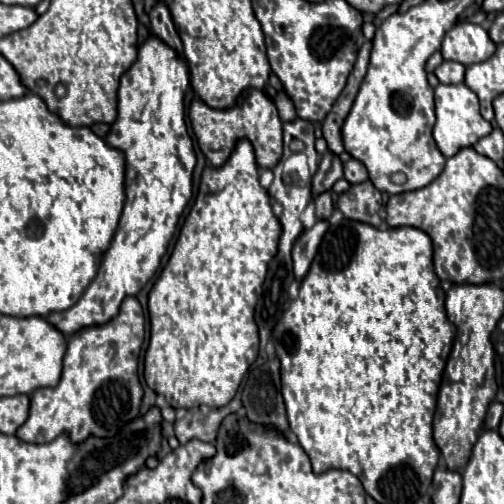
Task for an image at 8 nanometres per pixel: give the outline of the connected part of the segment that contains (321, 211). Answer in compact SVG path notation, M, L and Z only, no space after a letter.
M322 192L318 196L314 196L314 206L316 206L316 218L328 218L328 214L332 214L332 198L330 192Z

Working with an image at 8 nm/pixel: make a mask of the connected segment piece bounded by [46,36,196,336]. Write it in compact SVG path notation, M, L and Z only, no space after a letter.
M150 36L138 52L138 60L120 80L120 114L112 124L106 142L126 156L126 202L118 230L100 258L94 282L80 300L64 310L46 316L64 336L80 328L104 324L116 316L126 296L136 296L154 276L162 256L178 226L180 214L192 198L192 172L196 154L184 120L184 96L190 84L190 68L172 48L164 48L156 36Z

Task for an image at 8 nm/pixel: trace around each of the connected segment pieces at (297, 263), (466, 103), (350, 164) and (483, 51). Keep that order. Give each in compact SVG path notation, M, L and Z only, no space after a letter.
M316 220L316 224L310 230L304 230L300 238L294 244L292 258L294 258L294 274L298 280L302 280L310 268L310 262L320 246L320 240L324 232L328 230L328 220Z
M438 84L434 90L436 98L436 124L434 124L434 140L440 148L440 152L450 158L460 148L470 148L476 144L476 140L488 136L492 132L490 122L486 122L480 116L480 104L478 96L466 86L466 84Z
M350 158L350 160L344 164L344 178L346 178L350 184L358 184L358 182L368 180L368 172L366 172L364 164L360 164L360 160Z
M460 22L450 28L442 40L444 60L454 60L464 66L484 62L496 52L496 44L490 40L488 32L470 22Z

